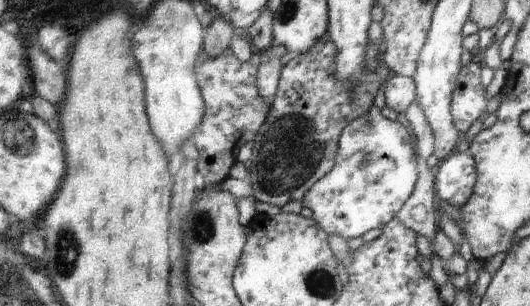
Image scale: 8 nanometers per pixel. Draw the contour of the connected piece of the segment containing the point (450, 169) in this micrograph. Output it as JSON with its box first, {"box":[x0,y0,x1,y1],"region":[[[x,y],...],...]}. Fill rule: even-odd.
{"box":[434,152,477,206],"region":[[[454,152],[449,159],[440,162],[439,166],[434,184],[439,198],[451,206],[463,206],[473,194],[477,180],[473,158],[467,152]]]}

